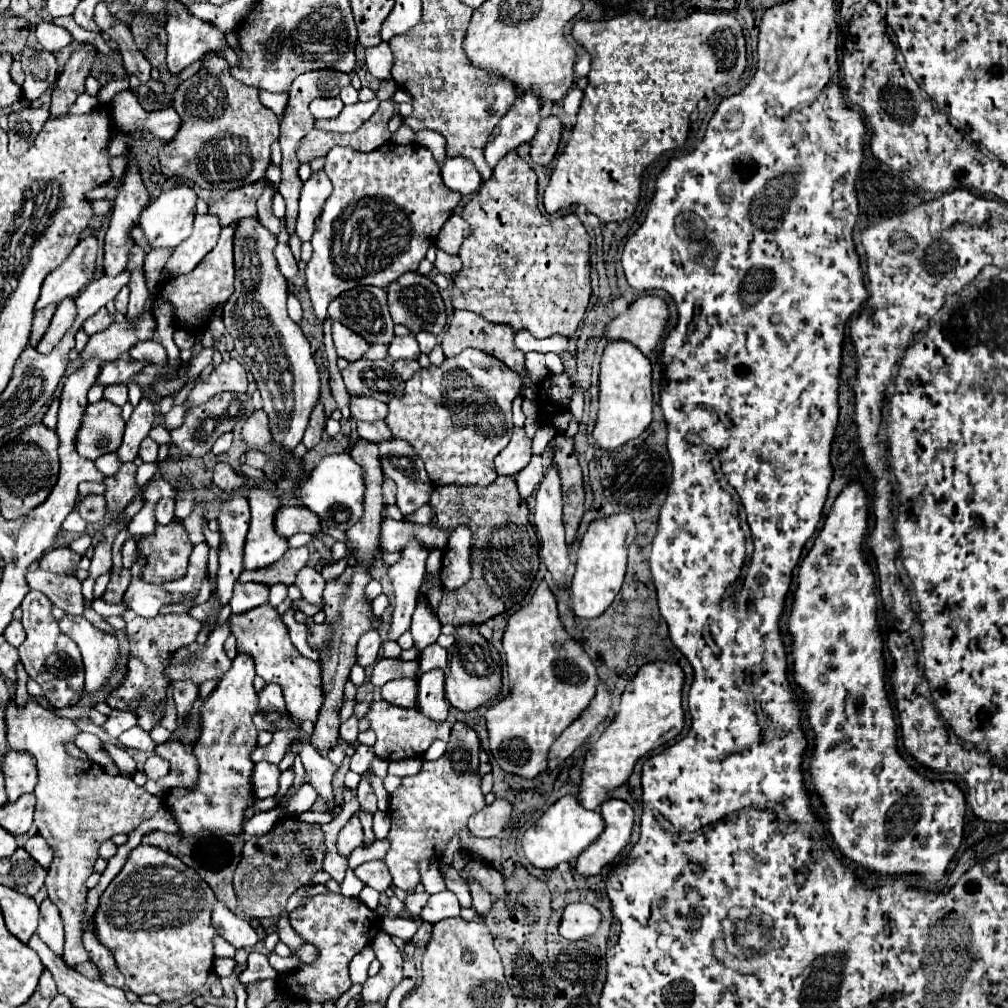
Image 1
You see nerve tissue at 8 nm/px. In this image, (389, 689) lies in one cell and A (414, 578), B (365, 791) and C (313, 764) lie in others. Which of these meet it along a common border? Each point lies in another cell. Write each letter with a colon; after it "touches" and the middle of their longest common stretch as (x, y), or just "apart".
A: apart
B: apart
C: apart

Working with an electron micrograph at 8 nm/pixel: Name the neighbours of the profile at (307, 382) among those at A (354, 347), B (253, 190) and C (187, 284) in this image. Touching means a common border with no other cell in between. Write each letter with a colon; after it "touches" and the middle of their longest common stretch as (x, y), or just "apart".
A: apart
B: touches (246, 217)
C: touches (233, 263)

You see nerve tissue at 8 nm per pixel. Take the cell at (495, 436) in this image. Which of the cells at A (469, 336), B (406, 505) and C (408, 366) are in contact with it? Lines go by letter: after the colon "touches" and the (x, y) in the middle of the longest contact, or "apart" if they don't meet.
A: touches (489, 355)
B: touches (418, 456)
C: touches (413, 374)

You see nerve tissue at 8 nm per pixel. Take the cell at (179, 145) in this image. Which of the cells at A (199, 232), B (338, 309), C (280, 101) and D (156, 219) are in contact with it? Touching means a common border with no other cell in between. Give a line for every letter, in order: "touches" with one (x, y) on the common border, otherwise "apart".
A: apart
B: apart
C: touches (265, 105)
D: touches (191, 185)

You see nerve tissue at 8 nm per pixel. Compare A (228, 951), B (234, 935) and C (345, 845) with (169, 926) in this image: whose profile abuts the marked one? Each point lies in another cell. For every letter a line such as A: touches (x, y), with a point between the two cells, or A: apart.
A: touches (212, 945)
B: touches (211, 916)
C: apart

